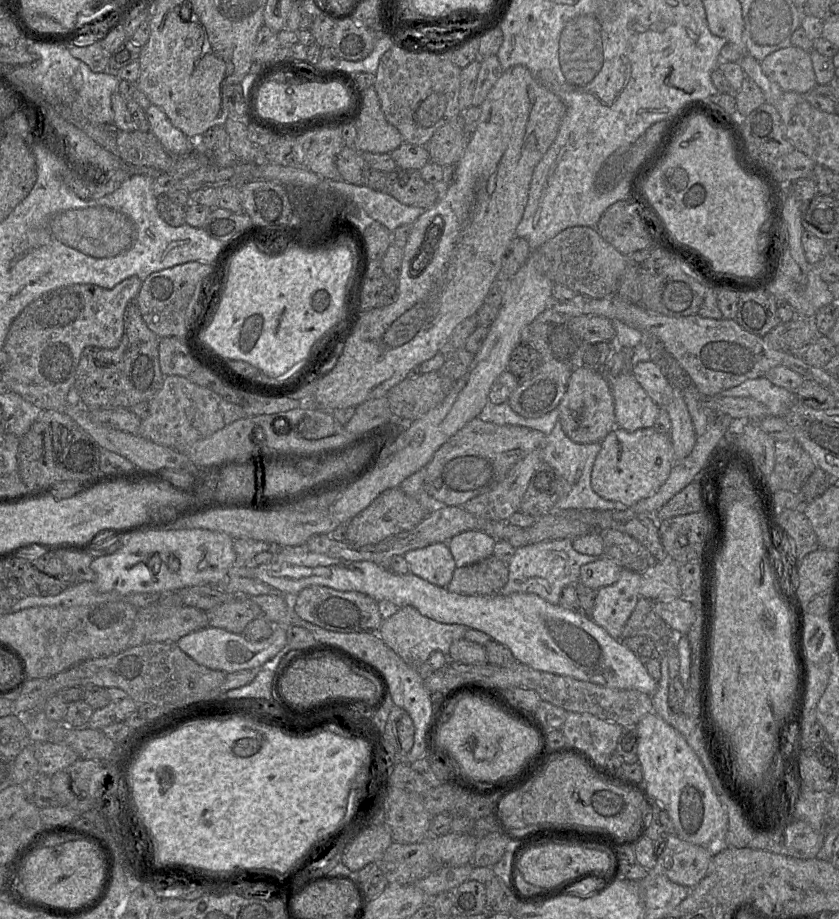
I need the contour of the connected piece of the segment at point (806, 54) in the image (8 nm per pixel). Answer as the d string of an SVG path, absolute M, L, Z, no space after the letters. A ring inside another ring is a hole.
M791 45L771 53L760 64L783 92L806 95L817 86L810 51Z

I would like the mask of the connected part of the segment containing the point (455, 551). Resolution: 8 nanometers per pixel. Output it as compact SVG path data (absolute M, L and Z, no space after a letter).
M468 530L453 536L447 544L456 567L460 568L493 555L496 540L483 530Z

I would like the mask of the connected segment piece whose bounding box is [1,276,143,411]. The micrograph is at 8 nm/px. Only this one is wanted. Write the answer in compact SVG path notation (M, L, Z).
M132 276L123 280L112 289L104 289L91 284L69 285L49 291L37 298L36 300L32 301L29 305L27 305L11 323L4 342L4 350L7 354L7 362L1 367L2 381L7 384L9 391L20 395L24 400L35 405L41 410L64 411L65 407L68 405L67 395L69 391L73 388L76 378L77 367L83 350L89 346L104 349L114 349L118 347L124 332L125 309L130 302L134 302L141 288L142 282L143 281L137 276Z

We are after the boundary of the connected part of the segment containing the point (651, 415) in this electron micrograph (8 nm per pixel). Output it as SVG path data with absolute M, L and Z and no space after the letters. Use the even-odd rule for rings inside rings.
M631 372L620 373L609 384L614 398L616 427L629 432L653 427L660 407Z

